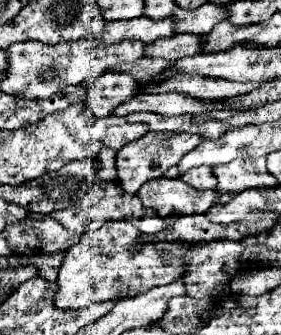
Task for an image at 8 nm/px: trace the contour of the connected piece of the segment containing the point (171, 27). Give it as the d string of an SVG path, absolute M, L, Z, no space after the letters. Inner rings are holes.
M139 16L137 20L119 20L109 22L107 30L97 38L103 42L121 42L125 38L129 40L141 40L145 44L151 44L161 38L175 36L175 24L171 24L171 18L163 20L151 20L147 16Z

